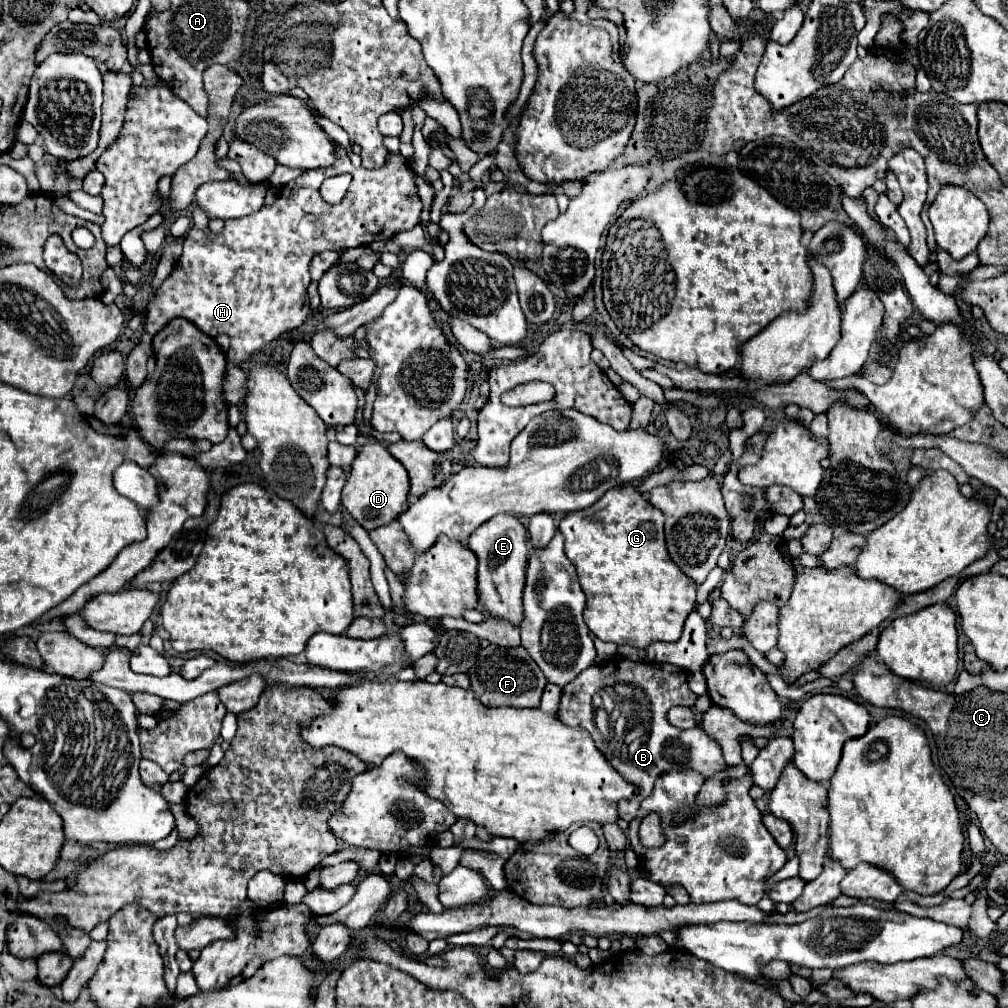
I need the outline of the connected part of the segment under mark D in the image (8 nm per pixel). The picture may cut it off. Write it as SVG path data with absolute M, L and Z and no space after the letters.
M369 442L361 446L349 478L347 486L343 488L343 506L345 510L367 530L375 530L379 526L385 526L393 522L403 510L407 510L407 496L409 496L409 478L405 466L395 460L389 450L381 444Z

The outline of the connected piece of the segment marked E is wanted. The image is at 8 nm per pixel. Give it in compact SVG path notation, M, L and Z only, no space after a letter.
M499 514L487 520L483 526L479 526L479 530L471 534L467 544L479 558L477 576L481 606L497 618L503 618L511 624L519 624L523 618L521 594L525 586L525 566L529 558L525 526L513 514Z

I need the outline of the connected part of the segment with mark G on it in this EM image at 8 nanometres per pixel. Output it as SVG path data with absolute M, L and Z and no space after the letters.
M633 486L609 490L601 500L601 508L593 506L591 514L569 512L559 516L559 532L565 536L565 554L577 568L581 588L587 596L583 616L589 630L603 642L631 644L635 648L647 648L655 640L675 642L681 636L685 618L695 606L697 586L669 560L663 538L663 514Z

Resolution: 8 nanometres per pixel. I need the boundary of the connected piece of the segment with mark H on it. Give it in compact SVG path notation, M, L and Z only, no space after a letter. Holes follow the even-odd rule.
M339 146L339 162L337 162L335 166L317 168L317 170L305 170L297 180L293 180L293 182L289 182L287 186L281 188L279 198L277 198L277 202L275 202L273 206L263 206L259 212L255 212L255 214L251 214L251 216L227 220L221 234L209 234L209 236L205 236L201 230L191 228L191 230L187 232L187 236L185 236L185 242L183 242L183 254L181 254L181 258L177 260L177 264L175 264L173 272L171 272L171 276L161 284L161 288L157 290L157 296L147 304L145 330L155 336L155 334L157 334L159 330L163 330L173 318L187 318L187 320L193 322L199 330L203 330L207 336L217 336L217 334L227 334L227 336L231 336L226 357L231 364L241 366L241 364L249 362L251 356L257 354L261 348L265 348L269 342L273 342L275 338L279 338L283 332L289 332L289 330L293 330L293 328L299 328L299 326L305 322L305 318L307 318L307 314L309 314L309 310L307 310L307 306L305 306L307 286L311 284L311 272L309 272L309 268L311 268L311 260L313 260L315 254L325 252L325 250L347 250L347 248L351 248L351 246L367 246L367 244L371 244L371 242L375 242L375 240L389 240L389 238L393 238L397 232L401 232L401 230L413 230L413 228L417 226L417 222L421 220L419 206L423 206L423 204L421 204L421 200L419 200L419 196L417 196L417 186L415 186L415 180L413 180L413 174L411 174L411 162L407 162L401 154L391 154L391 162L387 162L385 168L365 169L363 167L354 167L353 164L351 164L351 160L349 160L349 156L347 156L347 152ZM345 172L349 172L349 174L353 176L351 186L349 186L345 198L343 198L337 206L325 204L325 202L321 200L321 196L319 196L319 186L321 186L321 182L323 182L327 176L345 174Z

